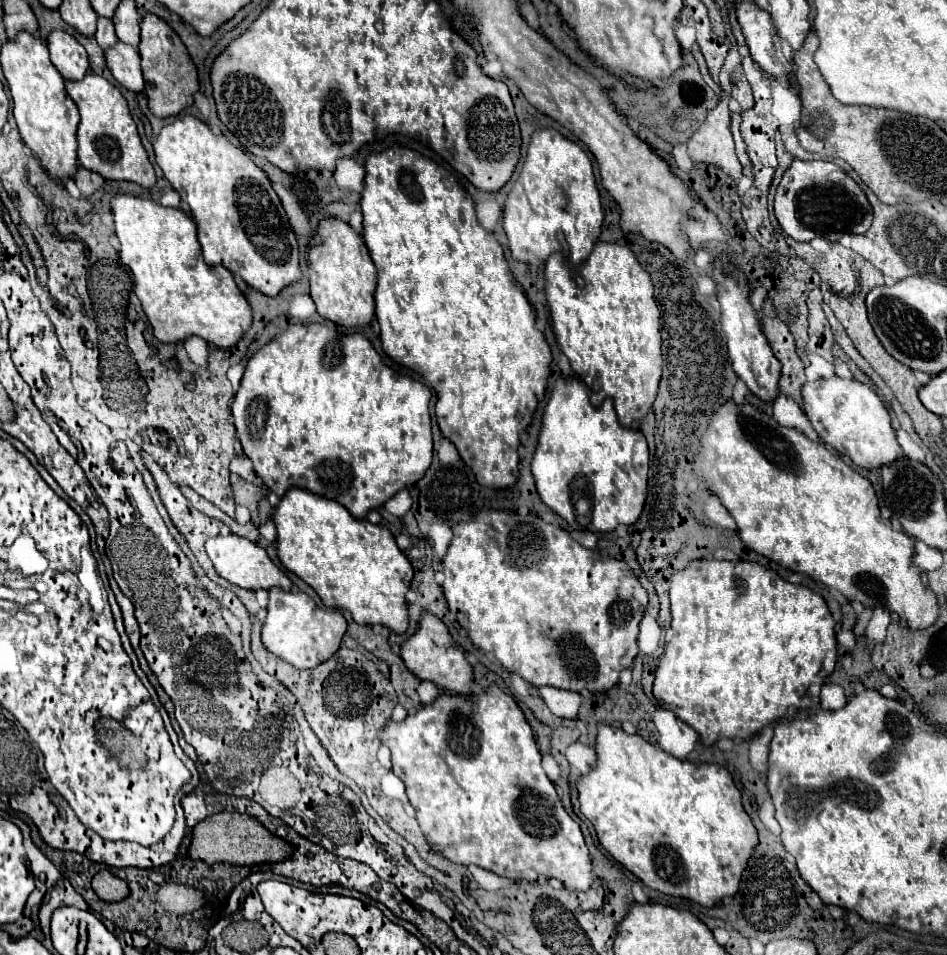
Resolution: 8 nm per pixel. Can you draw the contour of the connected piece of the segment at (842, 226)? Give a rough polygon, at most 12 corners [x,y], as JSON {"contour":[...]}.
{"contour":[[796,158],[774,214],[798,242],[866,234],[872,206],[842,168]]}

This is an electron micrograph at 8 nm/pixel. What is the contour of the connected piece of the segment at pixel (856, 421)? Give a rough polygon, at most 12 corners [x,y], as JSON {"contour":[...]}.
{"contour":[[840,376],[802,386],[822,442],[856,466],[902,458],[870,386]]}

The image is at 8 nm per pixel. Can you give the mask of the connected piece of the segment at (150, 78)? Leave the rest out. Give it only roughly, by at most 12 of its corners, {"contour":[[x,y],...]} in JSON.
{"contour":[[156,14],[140,22],[148,106],[166,118],[192,106],[196,66]]}

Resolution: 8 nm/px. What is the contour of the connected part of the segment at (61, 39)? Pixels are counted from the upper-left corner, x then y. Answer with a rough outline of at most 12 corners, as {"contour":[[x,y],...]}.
{"contour":[[64,30],[48,36],[50,60],[66,80],[88,72],[84,46]]}

